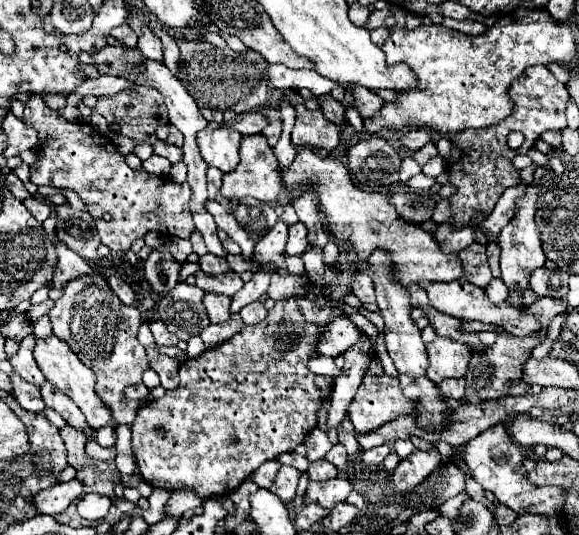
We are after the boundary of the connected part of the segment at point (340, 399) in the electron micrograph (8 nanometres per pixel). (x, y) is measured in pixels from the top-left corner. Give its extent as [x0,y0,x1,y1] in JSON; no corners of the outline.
[327,337,375,443]

